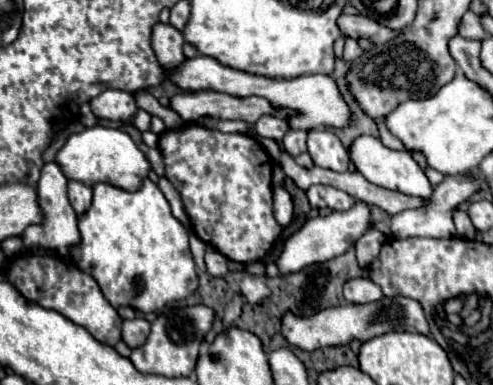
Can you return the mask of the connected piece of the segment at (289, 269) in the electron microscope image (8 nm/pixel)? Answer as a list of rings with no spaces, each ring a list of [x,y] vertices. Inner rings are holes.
[[[357,202],[353,208],[349,208],[345,212],[331,212],[325,218],[321,218],[321,216],[307,218],[307,222],[283,242],[283,250],[281,250],[279,258],[275,260],[275,264],[279,268],[279,276],[289,276],[293,272],[307,268],[309,264],[325,262],[325,260],[345,254],[349,250],[349,246],[355,244],[371,226],[373,224],[371,224],[371,216],[369,216],[369,206],[365,202]]]

